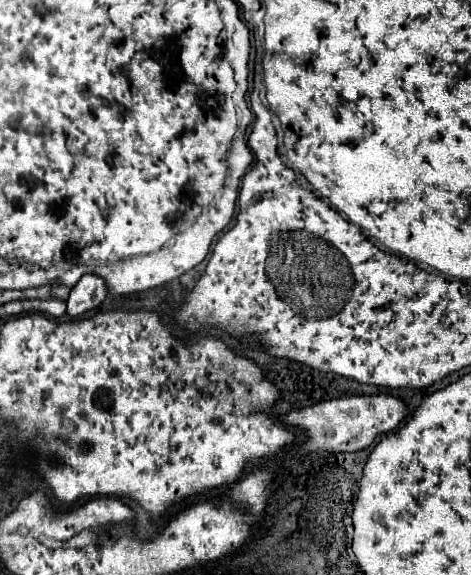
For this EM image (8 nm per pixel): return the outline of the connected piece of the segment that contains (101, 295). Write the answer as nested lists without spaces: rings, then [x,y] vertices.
[[[98,274],[82,276],[68,296],[68,314],[80,316],[92,308],[98,308],[100,302],[106,298],[106,294],[108,294],[108,288],[102,276]]]

